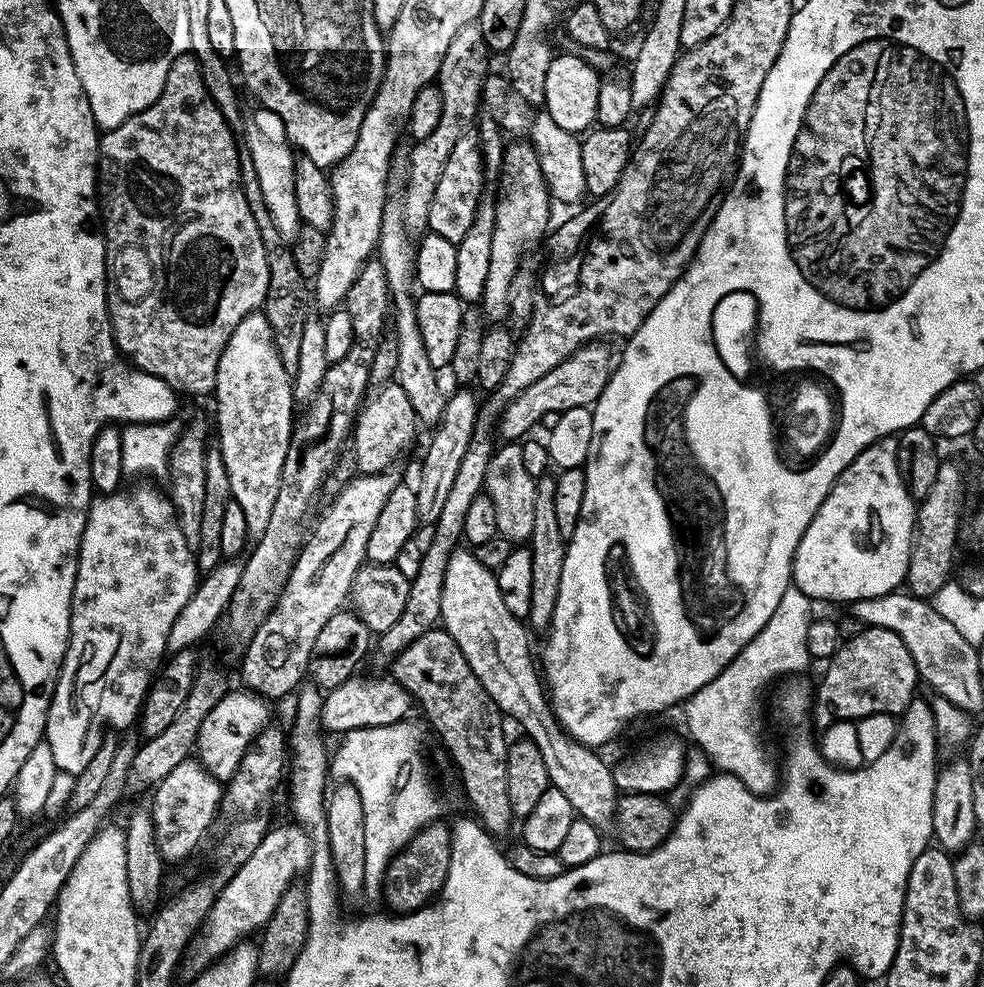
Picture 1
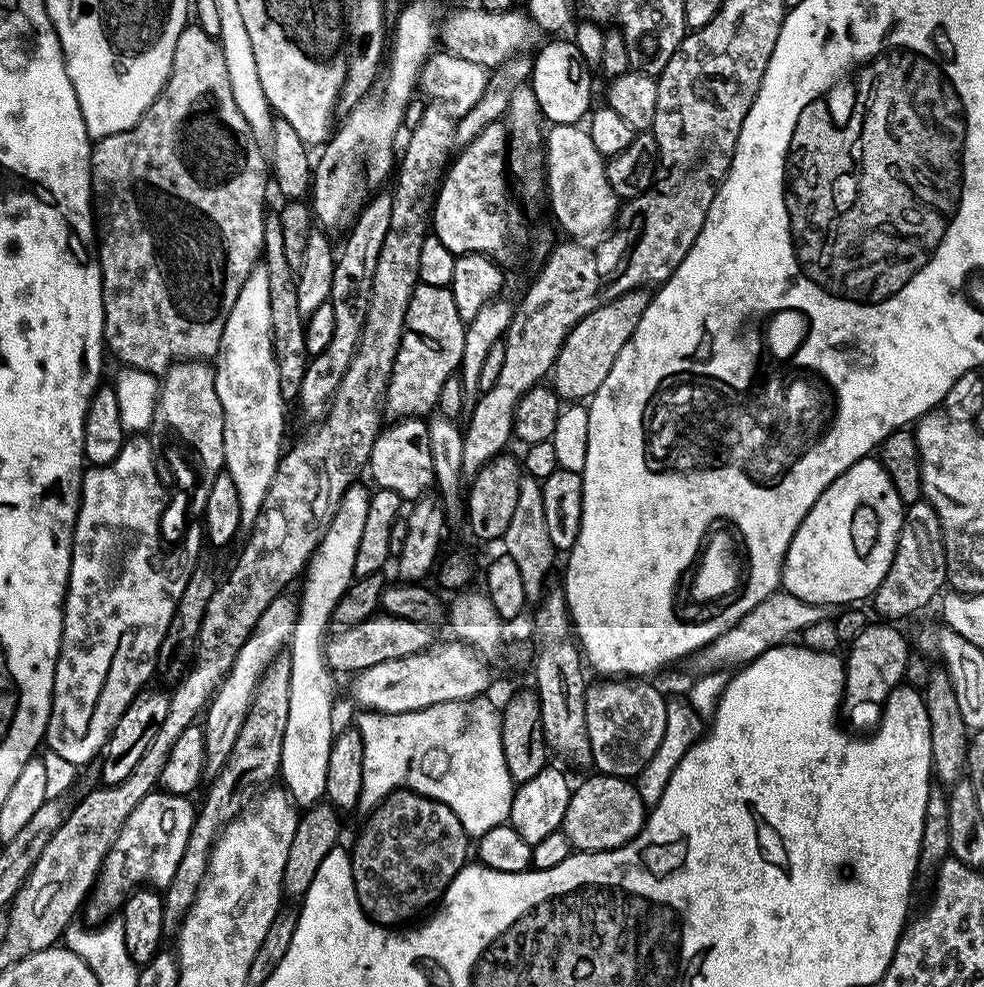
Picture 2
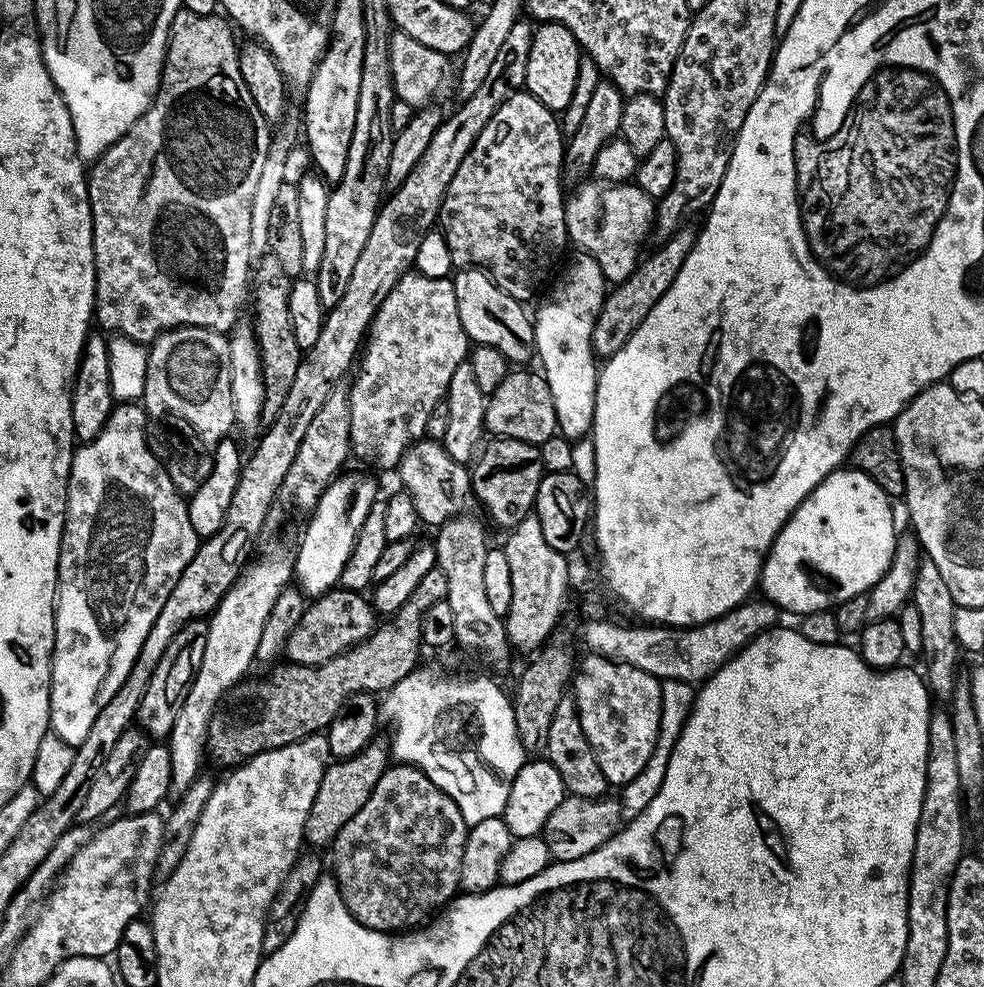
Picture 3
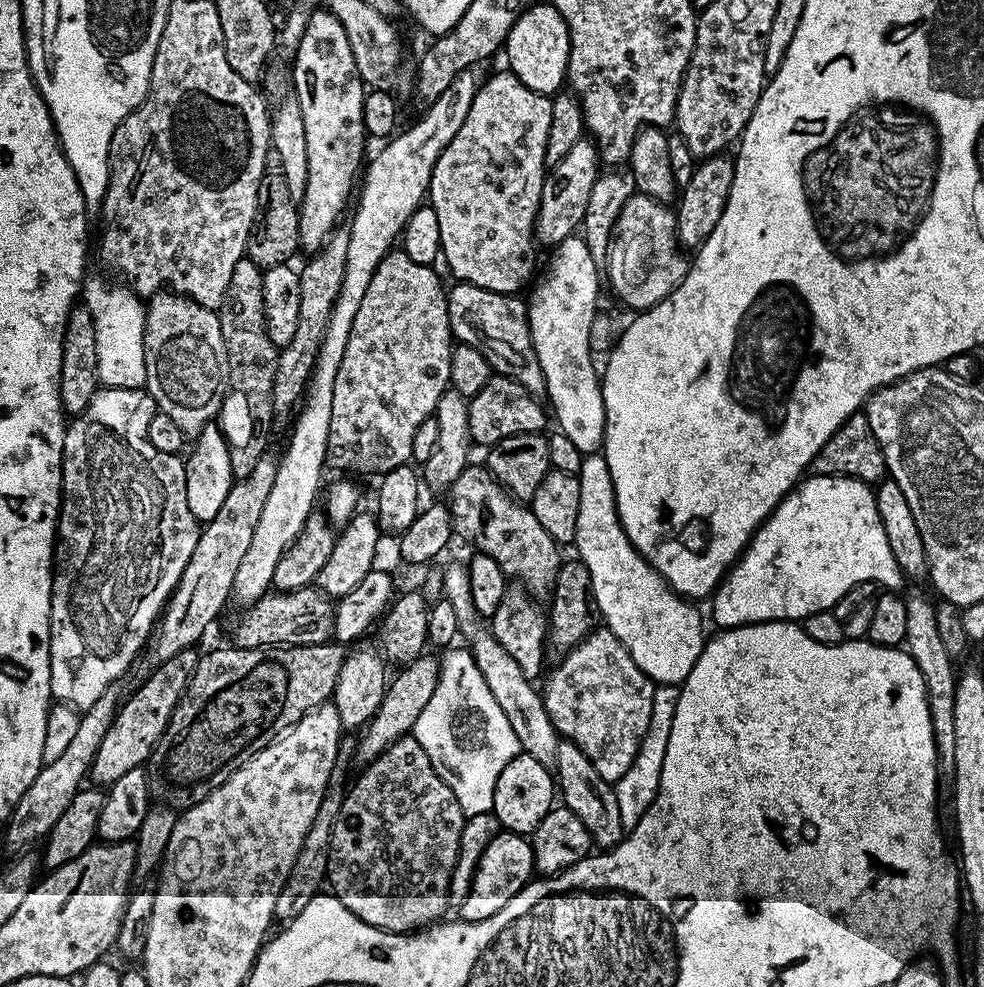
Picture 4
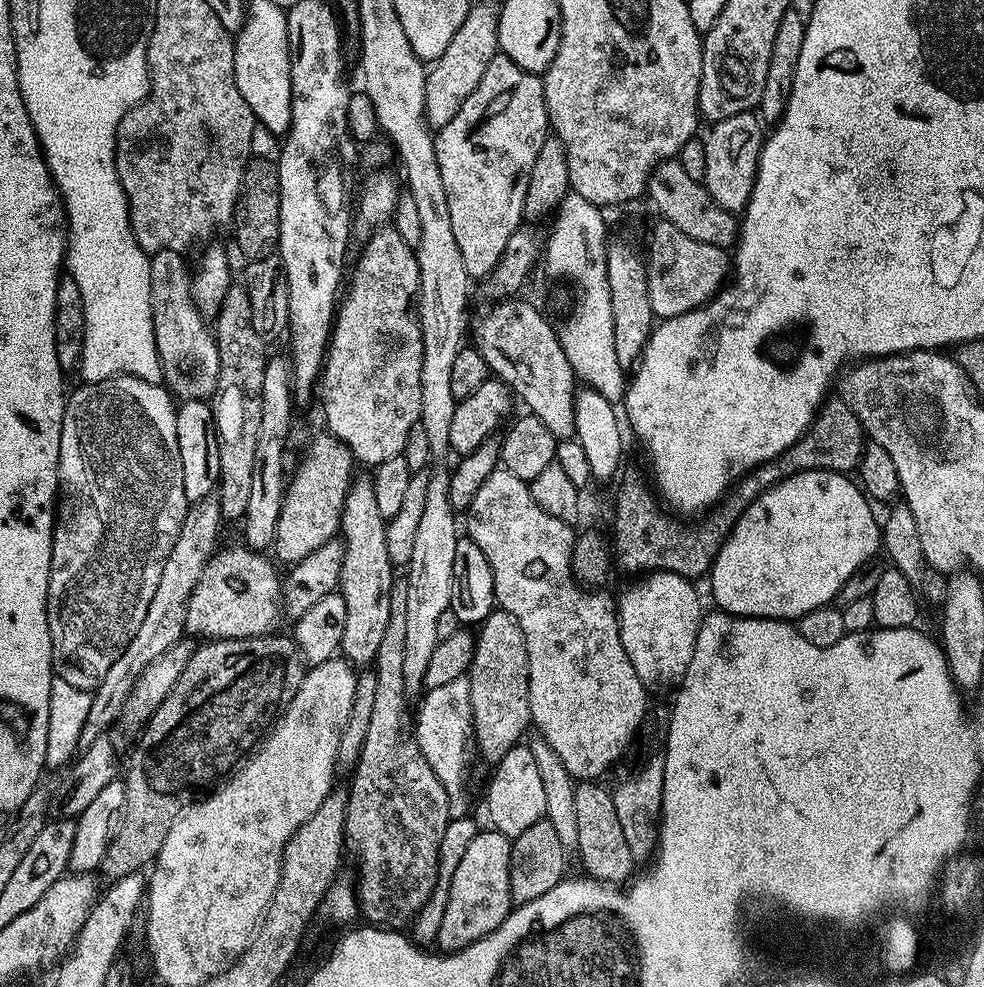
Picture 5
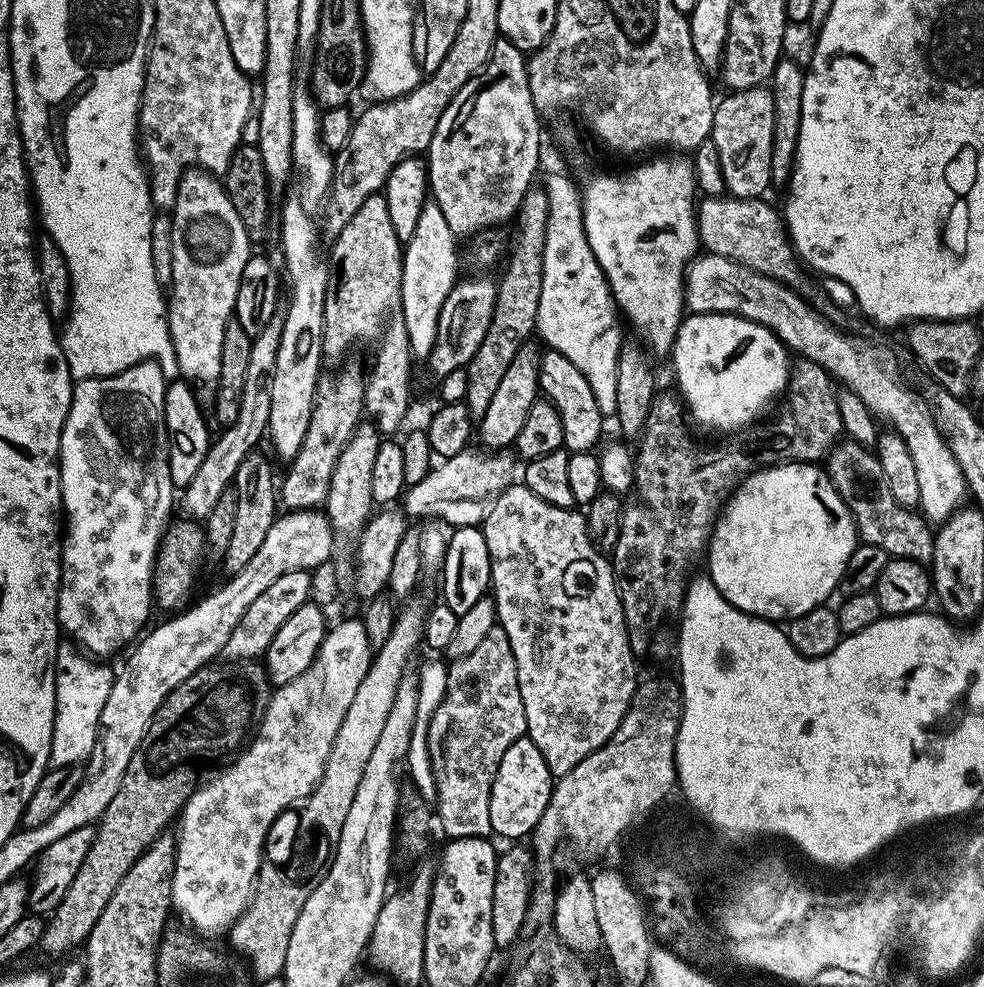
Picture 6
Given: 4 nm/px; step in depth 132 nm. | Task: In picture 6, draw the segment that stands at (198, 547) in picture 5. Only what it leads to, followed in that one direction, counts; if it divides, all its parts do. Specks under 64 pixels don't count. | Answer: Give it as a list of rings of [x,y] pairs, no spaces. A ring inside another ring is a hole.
[[[277,314],[270,318],[266,330],[262,334],[252,337],[250,346],[250,362],[246,366],[246,378],[242,385],[240,405],[237,420],[223,429],[221,436],[208,445],[206,458],[202,466],[198,466],[198,474],[190,478],[190,482],[183,488],[178,504],[184,507],[183,515],[197,522],[204,522],[222,492],[233,487],[238,466],[254,451],[256,444],[265,439],[270,422],[270,390],[274,387],[274,366],[278,366],[278,342],[282,342],[283,315]]]

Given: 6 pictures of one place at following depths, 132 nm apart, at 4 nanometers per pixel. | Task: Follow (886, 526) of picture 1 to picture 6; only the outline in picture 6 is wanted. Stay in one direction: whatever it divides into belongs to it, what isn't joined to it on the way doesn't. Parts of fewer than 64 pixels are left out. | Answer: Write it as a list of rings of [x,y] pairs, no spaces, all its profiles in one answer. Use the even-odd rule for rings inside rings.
[[[774,464],[771,468],[761,468],[752,472],[736,485],[731,496],[728,497],[721,513],[716,517],[716,525],[712,527],[712,539],[708,542],[706,557],[708,556],[707,575],[711,576],[714,586],[738,610],[749,612],[751,616],[760,616],[764,620],[773,622],[787,622],[806,614],[810,610],[821,607],[828,595],[835,593],[843,578],[850,556],[858,545],[856,524],[852,521],[850,510],[846,502],[834,490],[832,480],[827,471],[816,464]]]

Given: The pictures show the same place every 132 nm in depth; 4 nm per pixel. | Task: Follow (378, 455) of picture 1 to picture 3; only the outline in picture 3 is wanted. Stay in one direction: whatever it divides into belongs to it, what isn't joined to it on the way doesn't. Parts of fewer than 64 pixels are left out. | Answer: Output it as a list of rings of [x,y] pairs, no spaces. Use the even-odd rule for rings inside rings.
[[[421,438],[411,444],[406,454],[400,459],[398,475],[402,483],[403,491],[414,498],[414,510],[418,510],[420,524],[433,524],[439,526],[445,524],[449,518],[461,511],[463,504],[473,503],[472,477],[469,469],[463,464],[454,462],[446,454],[443,443],[438,440]]]

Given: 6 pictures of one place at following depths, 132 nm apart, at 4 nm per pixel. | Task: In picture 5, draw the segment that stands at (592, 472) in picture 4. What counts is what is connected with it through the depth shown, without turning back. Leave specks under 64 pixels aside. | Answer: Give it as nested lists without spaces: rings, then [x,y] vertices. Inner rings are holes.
[[[651,572],[637,580],[640,581],[630,585],[617,599],[623,649],[649,693],[673,691],[684,683],[704,609],[696,586],[684,576]]]

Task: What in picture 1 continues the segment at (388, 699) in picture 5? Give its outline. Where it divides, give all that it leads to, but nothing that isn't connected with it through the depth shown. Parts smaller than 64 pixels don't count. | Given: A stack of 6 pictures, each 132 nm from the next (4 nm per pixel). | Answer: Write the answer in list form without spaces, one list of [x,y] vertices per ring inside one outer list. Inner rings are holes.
[[[429,822],[412,837],[409,844],[404,845],[396,853],[391,864],[388,865],[388,871],[384,877],[382,885],[383,895],[388,895],[388,900],[397,909],[400,914],[414,912],[418,908],[425,907],[433,898],[439,897],[444,888],[444,883],[450,870],[450,854],[452,853],[452,830],[447,823]]]

